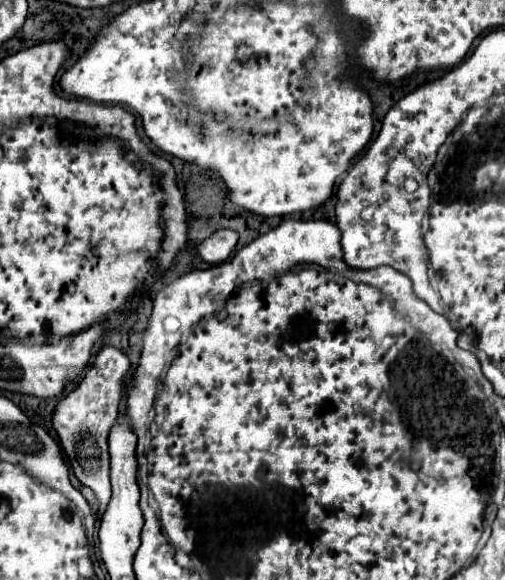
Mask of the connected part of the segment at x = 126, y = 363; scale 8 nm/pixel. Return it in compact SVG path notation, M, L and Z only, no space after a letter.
M102 346L98 356L94 358L92 368L88 368L84 380L78 384L74 392L70 392L66 398L62 398L54 410L52 424L60 436L62 448L66 456L72 462L74 476L88 488L94 490L98 498L98 516L102 516L108 508L108 502L112 498L110 490L110 458L108 458L108 448L106 448L106 438L108 430L114 424L118 416L118 406L120 400L124 398L126 390L126 378L130 374L130 358L122 354L114 346Z

